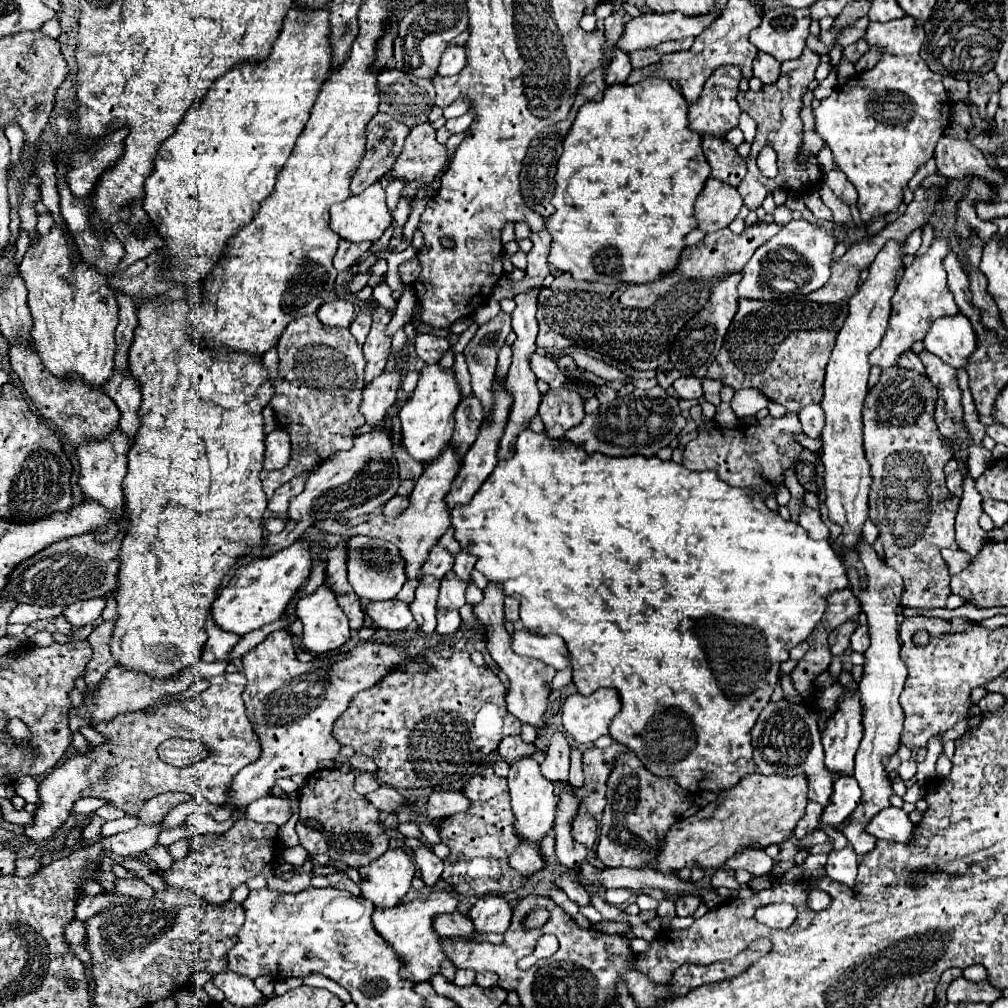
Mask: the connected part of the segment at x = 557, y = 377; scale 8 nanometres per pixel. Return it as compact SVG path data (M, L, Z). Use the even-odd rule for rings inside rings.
M532 354L530 356L530 366L532 372L542 378L544 382L548 382L550 388L560 388L566 382L566 376L562 374L562 370L556 366L554 360L550 360L548 356L540 356L540 354Z

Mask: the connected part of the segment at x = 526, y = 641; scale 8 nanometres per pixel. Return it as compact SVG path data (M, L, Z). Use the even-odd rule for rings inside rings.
M526 628L514 630L510 636L512 636L512 650L516 654L542 660L542 662L554 666L556 670L564 670L566 666L570 666L568 650L560 636L556 636L556 634L540 636Z

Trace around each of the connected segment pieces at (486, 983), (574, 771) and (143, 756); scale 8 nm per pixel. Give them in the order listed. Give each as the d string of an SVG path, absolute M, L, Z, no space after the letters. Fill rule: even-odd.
M478 972L474 984L480 986L480 988L492 988L492 986L496 986L496 974L492 974L492 972Z
M572 750L572 764L570 764L570 784L574 788L582 788L584 786L584 774L582 774L582 752L580 750Z
M222 682L218 686L210 686L208 690L200 692L194 698L186 698L180 700L176 696L164 696L160 700L156 700L152 706L154 710L138 710L138 712L126 712L126 714L118 714L108 722L98 722L92 728L98 730L106 742L102 746L90 746L88 744L88 752L74 752L60 768L54 768L38 786L38 794L42 798L40 806L34 812L34 824L26 826L26 836L30 840L44 840L50 838L60 824L64 824L70 816L70 810L74 806L74 802L78 798L102 798L106 802L110 802L112 806L124 810L126 816L136 816L144 802L148 802L150 798L162 794L162 792L186 792L186 794L200 794L204 796L208 802L216 804L216 806L224 806L226 800L226 792L228 786L232 784L236 772L240 772L244 766L252 764L256 758L260 758L262 748L260 748L260 740L252 728L252 722L246 716L244 710L244 702L242 702L242 686L234 686L228 682ZM168 738L190 738L196 742L202 742L208 750L206 758L200 758L198 762L186 766L186 768L176 768L170 766L166 762L162 762L158 758L156 748L168 740Z

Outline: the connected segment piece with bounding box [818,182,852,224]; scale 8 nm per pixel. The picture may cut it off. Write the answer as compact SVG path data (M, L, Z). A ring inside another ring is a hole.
M820 182L818 184L818 194L820 194L820 198L822 198L822 202L832 210L832 214L834 214L834 220L838 222L838 224L844 224L844 222L848 222L852 216L850 216L850 208L848 208L848 204L846 202L842 202L824 182Z

